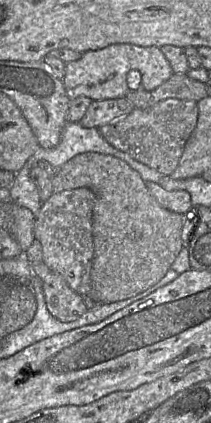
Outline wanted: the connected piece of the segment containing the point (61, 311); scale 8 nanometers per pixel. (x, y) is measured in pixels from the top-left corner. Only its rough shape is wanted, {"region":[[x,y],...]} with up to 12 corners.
{"region":[[51,271],[42,287],[47,309],[73,322],[87,312],[84,297]]}

